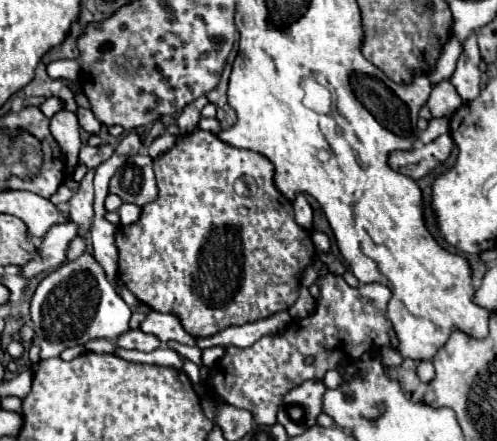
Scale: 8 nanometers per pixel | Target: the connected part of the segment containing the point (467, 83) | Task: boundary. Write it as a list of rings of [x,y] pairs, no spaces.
[[[471,35],[465,43],[463,43],[465,51],[457,61],[457,69],[451,75],[449,83],[455,87],[455,91],[459,93],[459,97],[469,103],[479,95],[479,85],[481,85],[481,71],[479,71],[479,63],[481,63],[481,55],[479,55],[479,47],[477,47],[477,39],[475,35]]]

